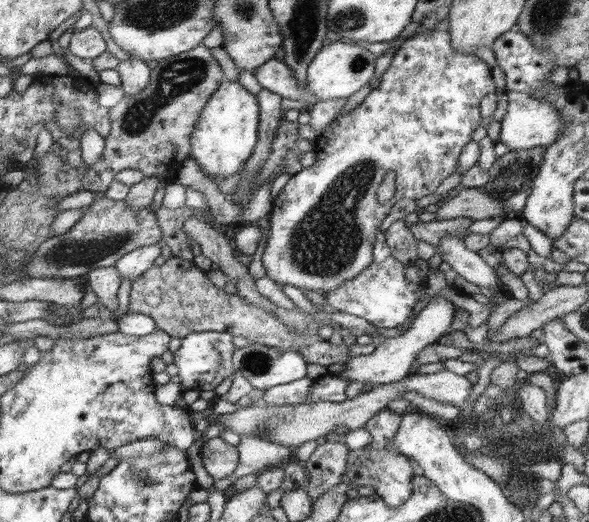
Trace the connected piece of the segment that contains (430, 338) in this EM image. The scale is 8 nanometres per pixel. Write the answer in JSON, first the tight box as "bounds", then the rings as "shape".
{"bounds":[338,295,454,385],"shape":[[[436,295],[425,308],[418,314],[415,320],[410,321],[403,334],[395,337],[385,338],[375,350],[367,355],[360,354],[347,360],[345,370],[338,374],[348,381],[359,381],[359,383],[381,385],[399,381],[410,374],[410,367],[417,354],[432,343],[437,343],[442,335],[448,333],[454,320],[454,305],[446,298]]]}

